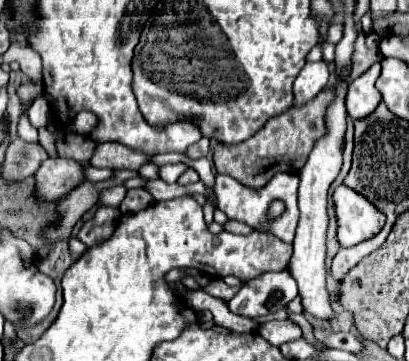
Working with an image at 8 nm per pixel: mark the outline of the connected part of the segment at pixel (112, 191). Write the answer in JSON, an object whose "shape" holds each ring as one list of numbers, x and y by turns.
{"shape":[[110,186,98,192,98,202,100,206,110,206,110,208,118,208,122,198,126,196,126,188,124,186]]}

